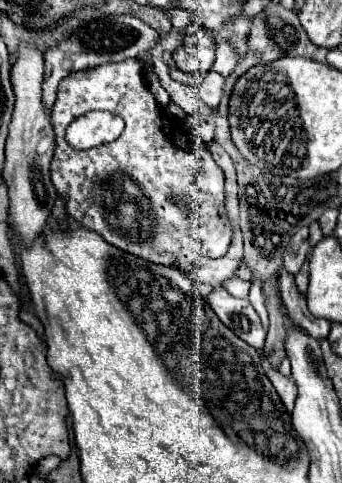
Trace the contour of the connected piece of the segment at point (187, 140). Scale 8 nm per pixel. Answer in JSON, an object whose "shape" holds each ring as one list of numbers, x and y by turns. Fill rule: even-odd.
{"shape":[[129,58,129,60,117,62,117,64,105,64,105,66,99,66,99,68,91,70,91,72,73,72,73,74,69,74,69,78,63,78,59,82,57,102,55,102,53,112,51,112,51,124,53,124,53,132,55,132,55,152,53,152,53,158,51,158,51,180,53,180,53,186,57,188,57,192,61,196,67,196,67,212,69,212,69,216,75,222,79,222,83,228,101,234,109,244,113,244,113,246,117,246,117,248,121,248,121,250,125,250,129,254,141,256,141,258,145,258,149,262,157,262,157,264,163,264,163,266,173,266,177,270,185,270,185,268,193,266,197,262,197,258,201,258,201,256,207,256,207,258,221,258,221,256,225,256,229,246,231,246,231,236,233,236,233,226,231,226,229,218,225,216,225,200,227,200,225,176,223,176,221,168,215,164,215,160,211,158,211,154,207,152,205,142,201,142,197,136,191,136,191,134,183,132,181,126,177,124,177,120,167,118,161,112,161,108,157,106,153,94,149,92,147,84,145,84,141,62,137,58],[89,110,109,110,109,112,115,112,117,116,121,116,125,120,125,132,117,140,113,140,109,144,101,144,101,146,89,148,89,150,75,150,65,140,65,128,77,116,81,116,81,114,85,114]]}

